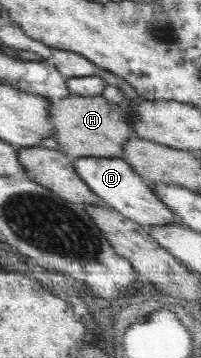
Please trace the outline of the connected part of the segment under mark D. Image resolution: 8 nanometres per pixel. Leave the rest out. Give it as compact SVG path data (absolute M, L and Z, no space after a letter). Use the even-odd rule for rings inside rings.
M84 156L73 159L72 162L80 178L98 195L98 198L104 200L108 207L112 207L126 218L143 226L182 225L182 218L162 202L152 186L146 184L142 175L134 171L121 156L102 158Z

